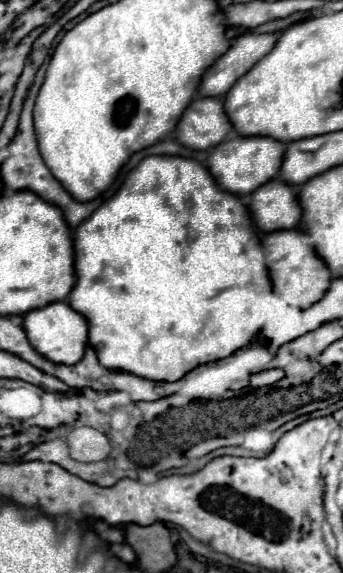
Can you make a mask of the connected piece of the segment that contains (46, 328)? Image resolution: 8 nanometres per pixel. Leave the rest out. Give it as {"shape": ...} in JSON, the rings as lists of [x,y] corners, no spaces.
{"shape":[[[54,302],[24,314],[22,328],[32,348],[36,348],[36,352],[42,358],[54,364],[76,364],[84,356],[84,348],[88,340],[88,324],[84,324],[84,316],[80,316],[78,312],[72,312],[72,308],[68,308],[66,302]]]}

